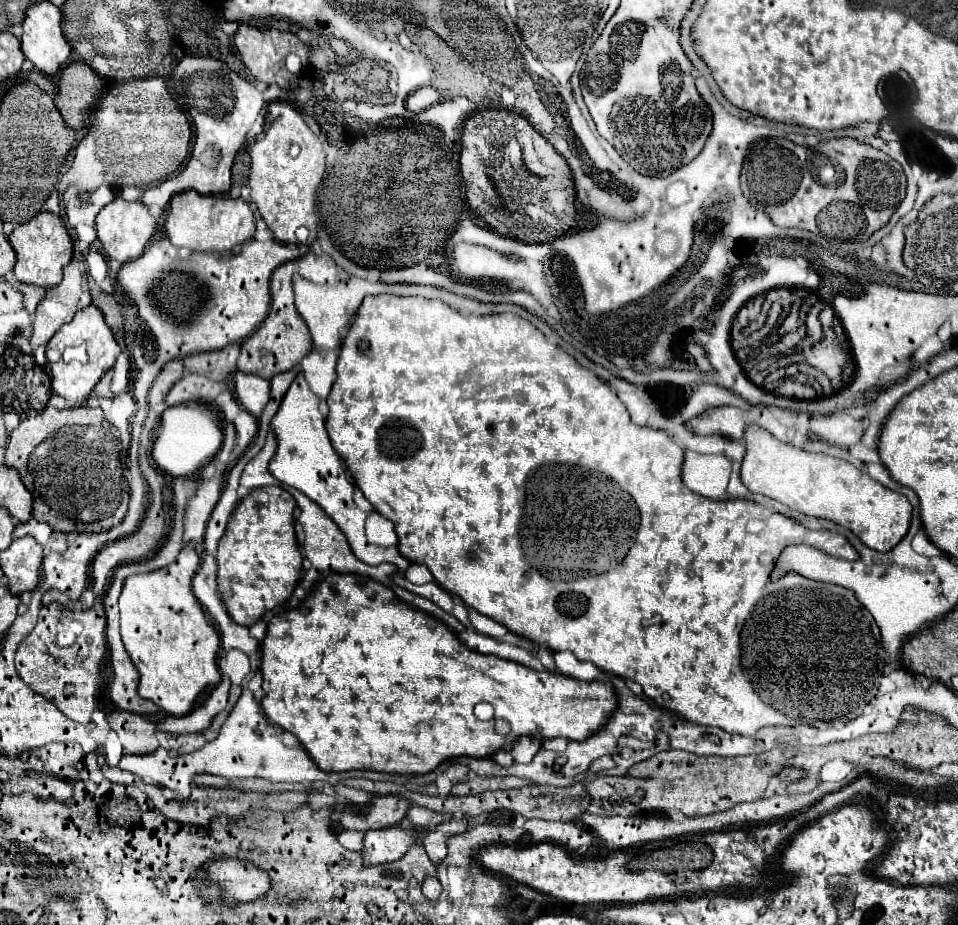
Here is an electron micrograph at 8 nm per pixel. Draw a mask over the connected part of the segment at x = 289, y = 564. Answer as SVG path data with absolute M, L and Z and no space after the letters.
M281 487L253 489L235 509L219 541L219 593L229 615L245 627L257 623L265 611L283 605L295 591L303 557L295 541L295 501Z

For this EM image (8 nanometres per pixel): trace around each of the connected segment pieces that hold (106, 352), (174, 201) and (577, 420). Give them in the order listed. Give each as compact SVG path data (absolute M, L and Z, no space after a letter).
M89 305L87 309L79 311L69 325L63 325L57 335L47 343L47 369L51 373L51 389L59 397L65 399L67 407L81 407L87 403L89 393L101 379L105 371L109 371L119 357L121 349L107 327L103 313Z
M185 191L171 197L165 231L169 241L175 247L187 247L199 253L213 253L213 251L231 251L233 247L251 241L255 235L255 217L243 199L219 197L219 195L201 195L197 191Z
M397 295L365 297L343 341L337 361L337 379L327 397L327 405L327 431L333 447L345 459L355 485L373 509L395 523L401 555L405 553L409 561L427 565L435 581L445 591L459 595L467 607L503 623L513 633L525 635L537 643L547 643L553 651L571 651L577 659L591 661L601 671L639 683L645 695L655 699L655 705L691 723L753 735L769 725L795 727L797 721L855 719L855 651L873 651L873 641L881 641L877 623L857 601L855 593L841 585L811 581L797 573L773 577L775 563L789 545L803 543L827 555L857 561L859 553L853 545L841 533L807 529L773 509L745 499L709 501L689 491L679 481L683 449L663 431L635 425L625 405L605 381L573 361L561 347L549 343L529 321L513 313L483 317L461 315L439 299Z

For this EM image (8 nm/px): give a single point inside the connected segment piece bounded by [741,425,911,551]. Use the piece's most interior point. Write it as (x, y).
(814, 484)

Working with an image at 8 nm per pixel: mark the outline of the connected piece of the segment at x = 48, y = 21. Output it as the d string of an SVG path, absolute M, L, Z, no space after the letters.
M49 1L31 5L27 9L27 15L25 15L25 21L23 21L21 43L23 43L25 57L35 65L35 69L39 73L55 75L69 61L69 55L71 55L71 47L69 47L69 43L67 43L67 39L63 37L63 31L61 31L61 11L59 11L59 7L55 7Z

